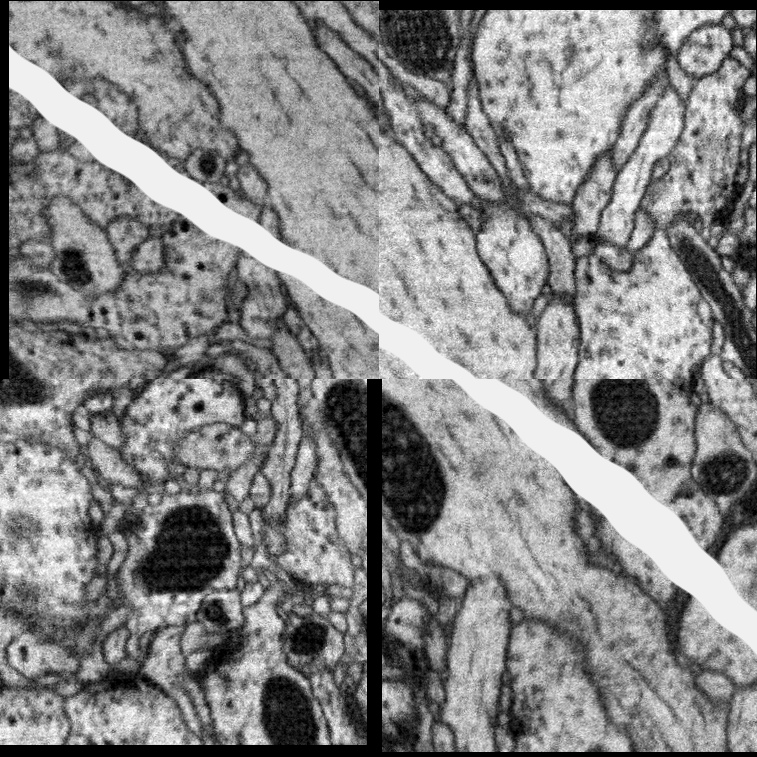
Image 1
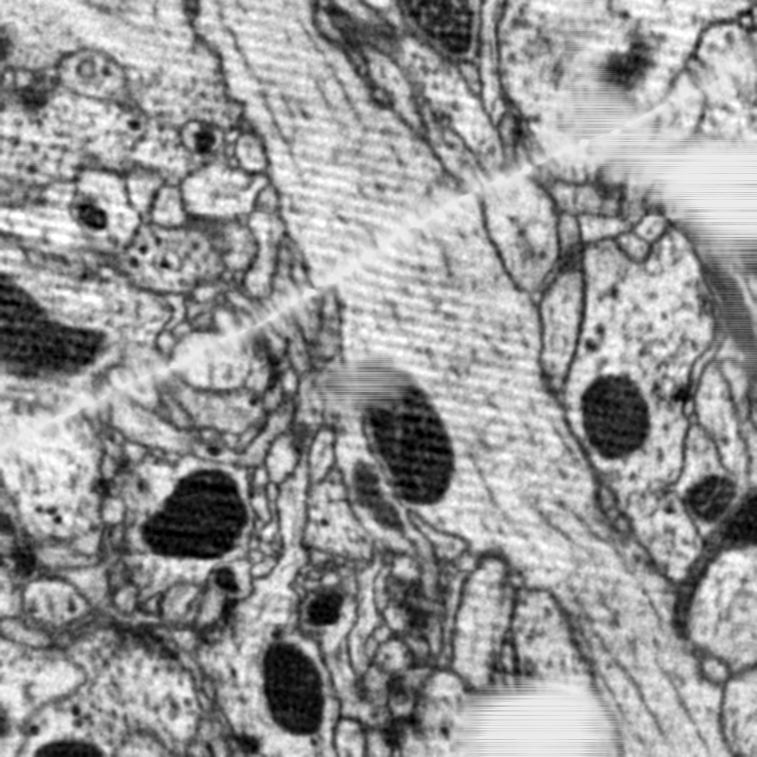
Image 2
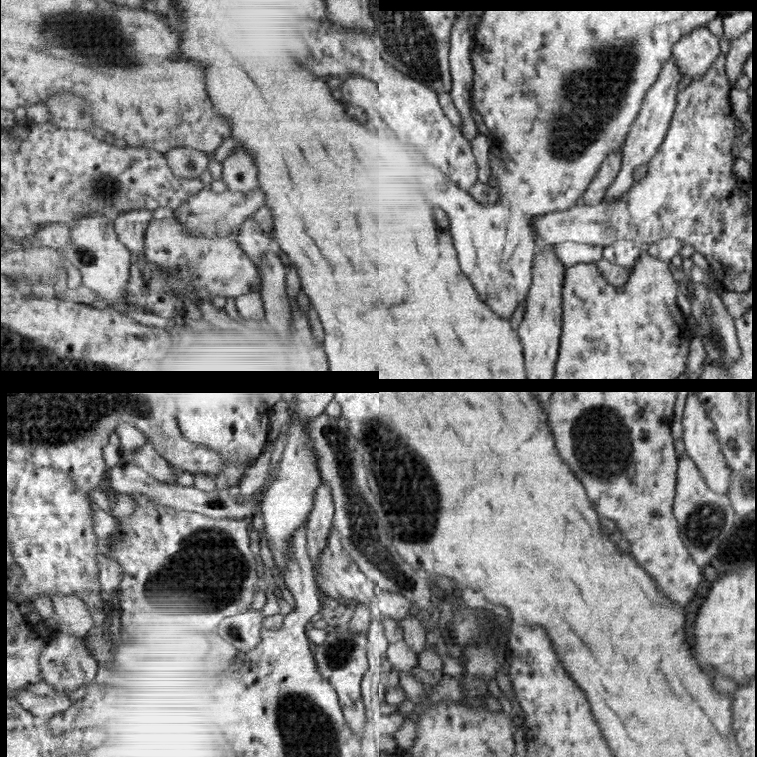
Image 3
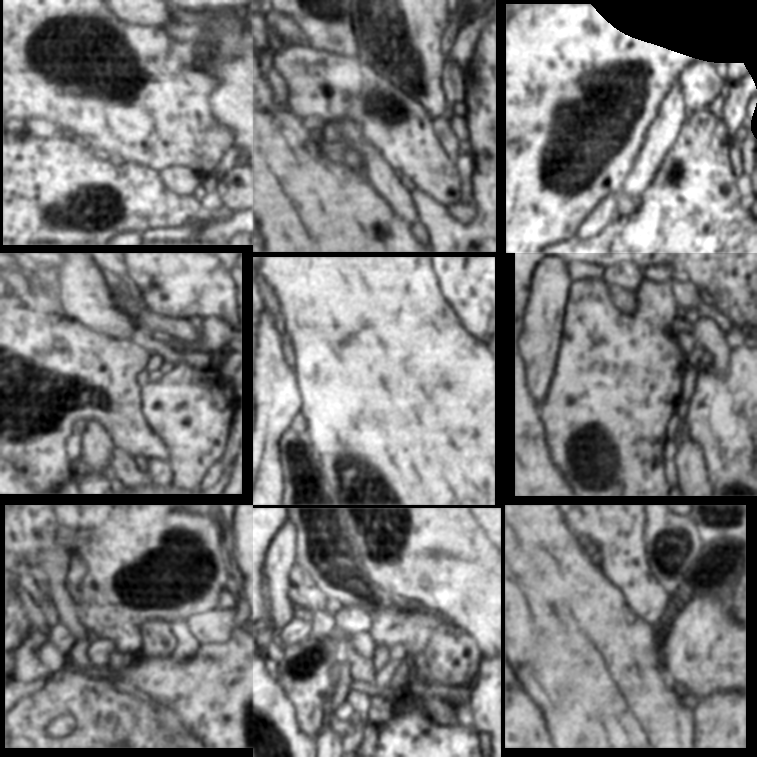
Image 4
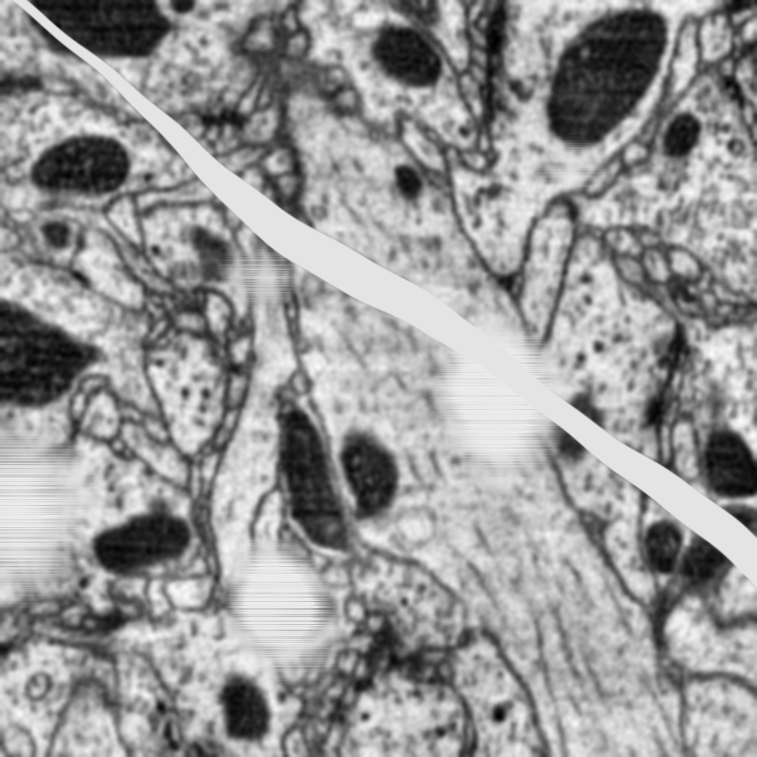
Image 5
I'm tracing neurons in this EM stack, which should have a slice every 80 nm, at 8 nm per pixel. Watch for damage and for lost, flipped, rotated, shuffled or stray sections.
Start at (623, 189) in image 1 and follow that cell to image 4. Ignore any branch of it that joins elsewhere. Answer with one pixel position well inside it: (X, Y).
(661, 138)

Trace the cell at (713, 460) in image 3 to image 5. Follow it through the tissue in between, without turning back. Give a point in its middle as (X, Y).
(687, 455)

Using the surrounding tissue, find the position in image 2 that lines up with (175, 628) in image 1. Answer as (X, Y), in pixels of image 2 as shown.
(188, 592)

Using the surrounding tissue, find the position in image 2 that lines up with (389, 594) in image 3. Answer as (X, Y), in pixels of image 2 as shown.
(391, 552)

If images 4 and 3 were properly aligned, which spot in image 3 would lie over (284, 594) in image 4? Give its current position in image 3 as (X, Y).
(321, 580)

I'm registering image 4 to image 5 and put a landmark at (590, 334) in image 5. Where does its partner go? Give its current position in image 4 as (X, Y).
(592, 373)

